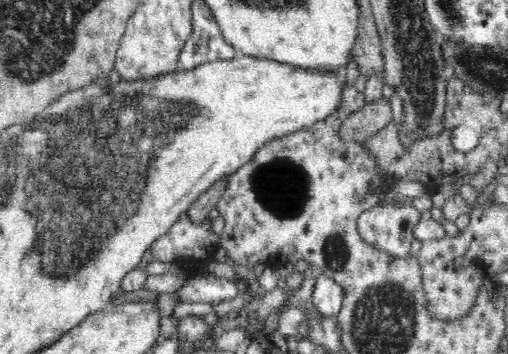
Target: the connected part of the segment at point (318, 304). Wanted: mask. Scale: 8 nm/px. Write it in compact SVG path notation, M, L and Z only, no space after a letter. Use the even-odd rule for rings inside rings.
M314 272L315 289L309 304L313 310L323 316L335 317L341 309L343 291L337 283L327 278L325 273Z

